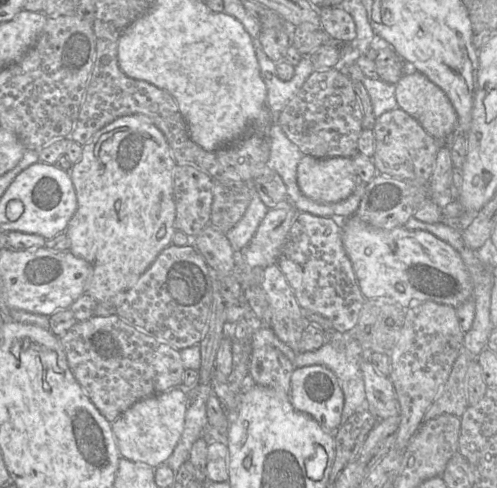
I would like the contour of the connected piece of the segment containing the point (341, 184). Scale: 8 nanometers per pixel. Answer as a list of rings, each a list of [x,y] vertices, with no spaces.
[[[304,155],[297,166],[297,185],[307,198],[331,204],[348,198],[359,182],[352,157],[314,158]]]

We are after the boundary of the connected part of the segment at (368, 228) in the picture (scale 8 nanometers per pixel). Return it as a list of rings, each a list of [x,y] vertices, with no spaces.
[[[355,214],[342,223],[342,241],[366,300],[393,301],[407,309],[425,301],[457,307],[472,297],[472,282],[460,254],[447,242],[421,229],[380,229]]]

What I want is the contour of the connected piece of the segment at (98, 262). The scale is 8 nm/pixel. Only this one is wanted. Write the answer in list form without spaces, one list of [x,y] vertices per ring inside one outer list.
[[[131,115],[117,118],[97,131],[91,140],[82,147],[80,160],[70,170],[70,177],[76,191],[77,210],[65,232],[70,239],[70,251],[74,255],[86,260],[91,266],[91,277],[85,293],[92,296],[98,303],[110,302],[115,295],[131,288],[150,267],[159,253],[172,244],[172,237],[177,231],[174,227],[176,209],[173,198],[173,172],[176,165],[177,163],[172,156],[171,148],[164,134],[150,120],[143,116]]]

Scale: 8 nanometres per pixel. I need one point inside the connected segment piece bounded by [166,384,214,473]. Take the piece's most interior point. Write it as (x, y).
(196, 421)

